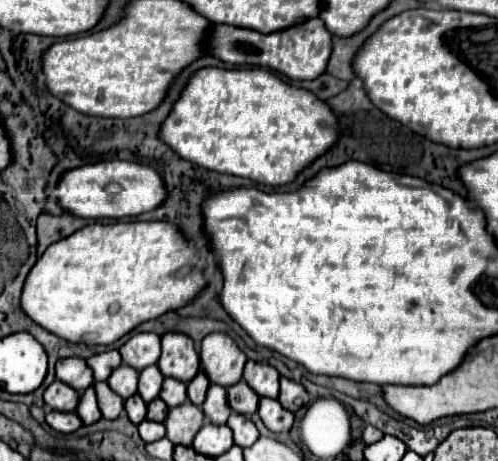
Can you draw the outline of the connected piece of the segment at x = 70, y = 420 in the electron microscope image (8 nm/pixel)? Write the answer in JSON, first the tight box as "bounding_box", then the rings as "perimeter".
{"bounding_box":[46,411,82,433],"perimeter":[[[48,411],[46,413],[46,423],[54,429],[54,431],[60,431],[60,433],[72,433],[76,431],[82,421],[80,417],[72,411],[72,413],[60,413],[60,411]]]}

